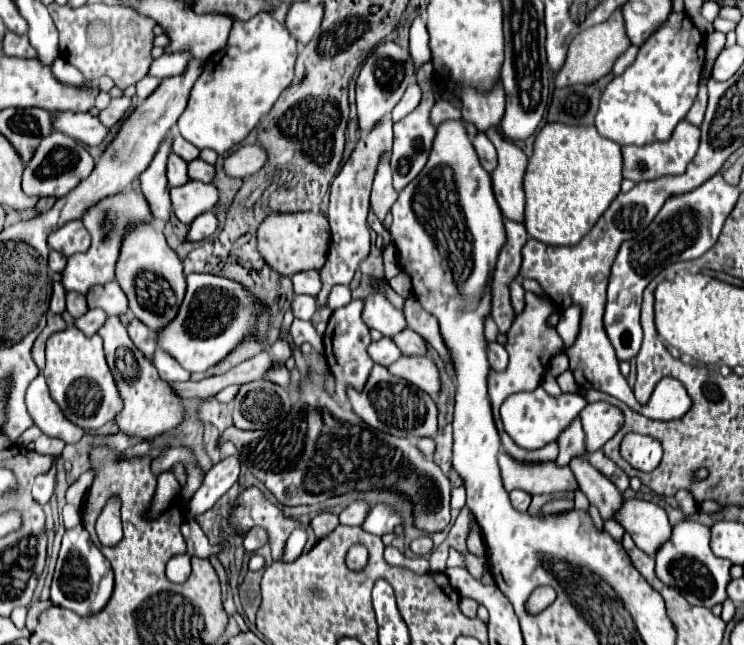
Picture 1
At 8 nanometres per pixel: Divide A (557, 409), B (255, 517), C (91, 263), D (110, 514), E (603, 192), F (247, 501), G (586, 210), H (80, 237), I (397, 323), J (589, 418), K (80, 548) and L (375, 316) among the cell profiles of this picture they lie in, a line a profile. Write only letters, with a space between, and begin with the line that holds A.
A
B F
C
D
E G
H
I L
J
K

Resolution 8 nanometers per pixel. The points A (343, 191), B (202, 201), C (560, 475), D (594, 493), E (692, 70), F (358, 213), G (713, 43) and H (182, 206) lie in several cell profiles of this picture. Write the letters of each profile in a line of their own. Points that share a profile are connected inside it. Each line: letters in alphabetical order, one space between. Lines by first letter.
A F
B H
C
D
E
G

